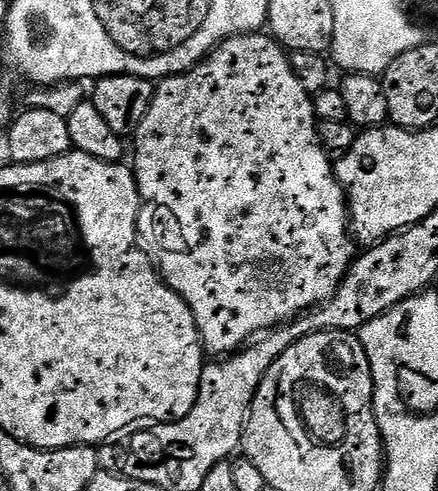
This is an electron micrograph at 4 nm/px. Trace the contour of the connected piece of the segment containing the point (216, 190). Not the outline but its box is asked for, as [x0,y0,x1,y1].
[134,32,358,355]

